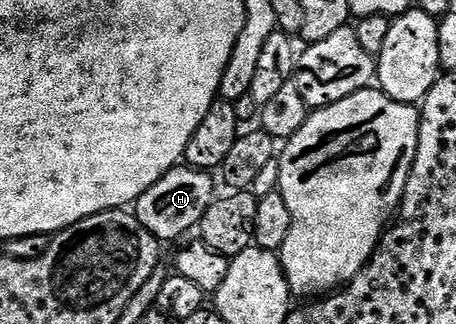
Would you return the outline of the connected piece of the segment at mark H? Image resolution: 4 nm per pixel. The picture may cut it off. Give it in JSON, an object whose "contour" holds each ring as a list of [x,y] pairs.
{"contour":[[[187,167],[171,169],[134,202],[136,218],[142,223],[142,227],[146,227],[146,231],[153,233],[161,243],[176,241],[191,229],[193,232],[217,196],[218,192],[212,177],[211,172],[202,169]]]}

